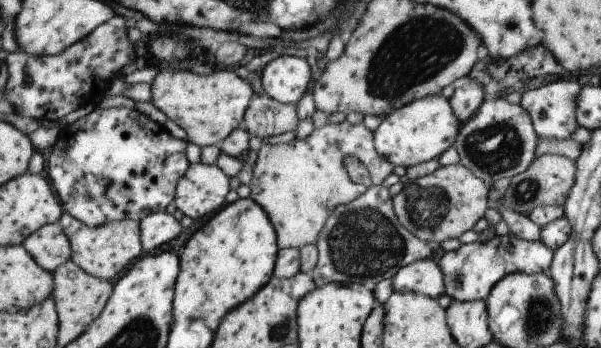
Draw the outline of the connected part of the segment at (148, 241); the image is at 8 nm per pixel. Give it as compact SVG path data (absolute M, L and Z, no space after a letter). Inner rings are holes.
M165 211L152 213L141 220L141 239L146 252L158 250L182 234L182 224Z

